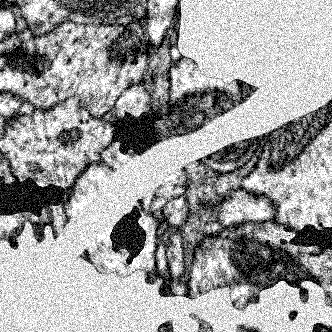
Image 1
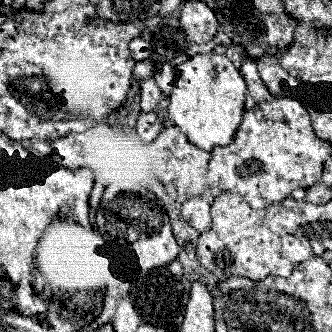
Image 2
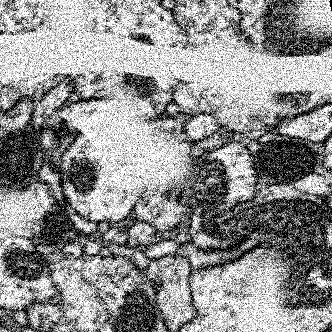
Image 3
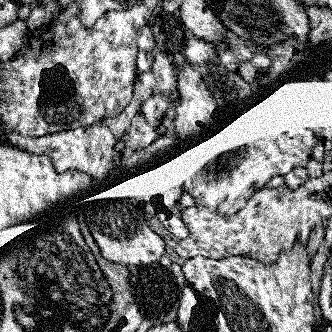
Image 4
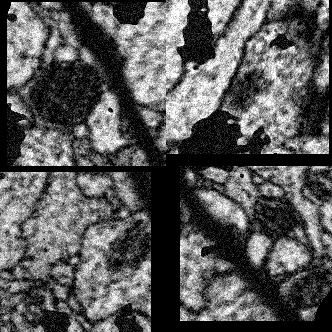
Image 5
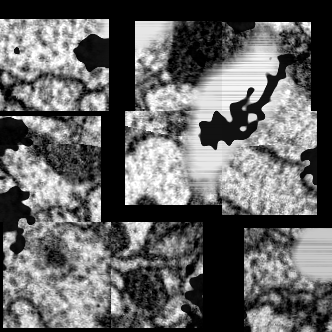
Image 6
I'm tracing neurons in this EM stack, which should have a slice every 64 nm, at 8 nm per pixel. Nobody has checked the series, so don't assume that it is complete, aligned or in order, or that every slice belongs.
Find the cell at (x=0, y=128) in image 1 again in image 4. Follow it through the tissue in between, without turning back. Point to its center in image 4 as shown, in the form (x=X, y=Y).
(x=314, y=169)

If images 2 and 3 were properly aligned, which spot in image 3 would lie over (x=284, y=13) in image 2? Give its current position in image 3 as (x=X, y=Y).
(x=4, y=105)

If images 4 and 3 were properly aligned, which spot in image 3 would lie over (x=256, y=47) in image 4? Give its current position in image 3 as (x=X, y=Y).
(x=37, y=153)

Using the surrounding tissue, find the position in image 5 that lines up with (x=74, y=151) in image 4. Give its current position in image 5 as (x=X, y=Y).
(x=198, y=89)

